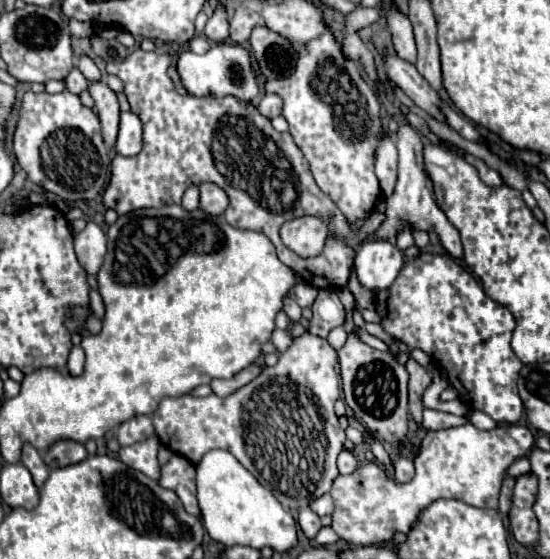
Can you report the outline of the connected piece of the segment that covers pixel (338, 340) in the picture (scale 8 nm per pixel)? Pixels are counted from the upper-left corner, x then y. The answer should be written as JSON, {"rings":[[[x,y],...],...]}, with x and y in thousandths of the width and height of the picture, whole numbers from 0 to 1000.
{"rings":[[[624,583],[605,587],[605,590],[598,594],[598,601],[595,601],[595,612],[598,612],[609,626],[616,626],[616,623],[627,615],[627,608],[631,608],[631,590],[627,590]]]}

